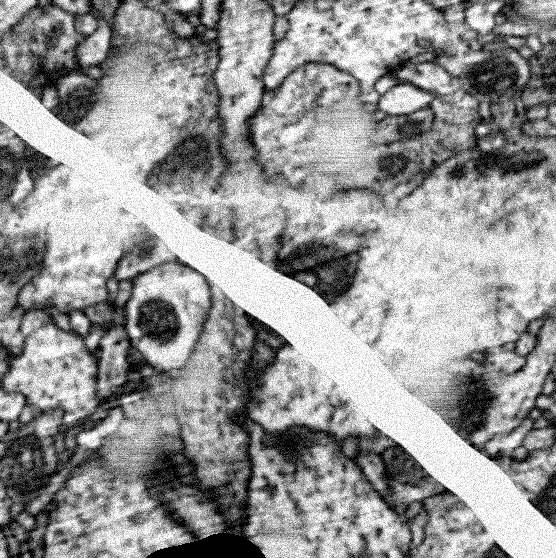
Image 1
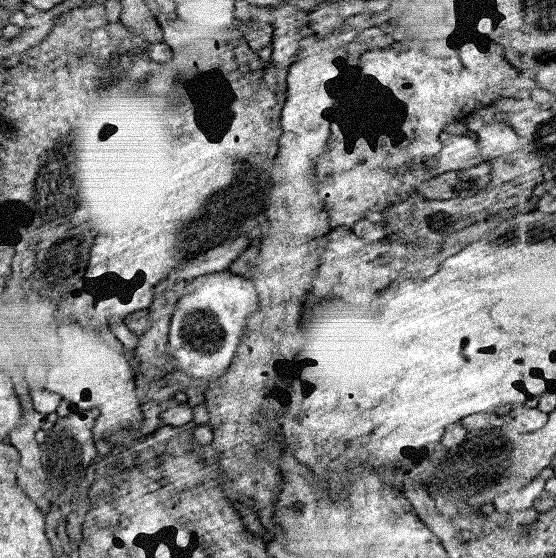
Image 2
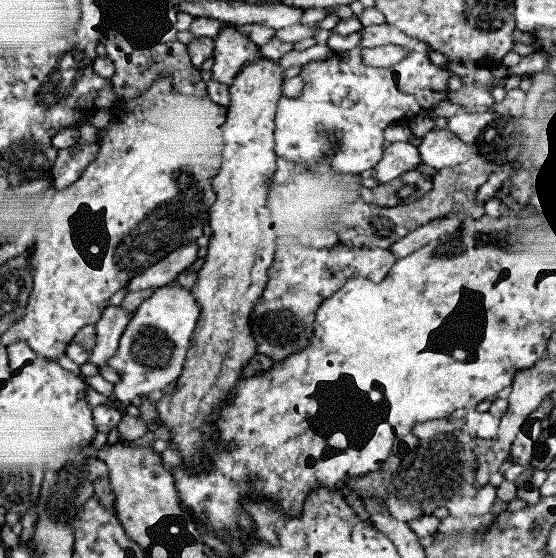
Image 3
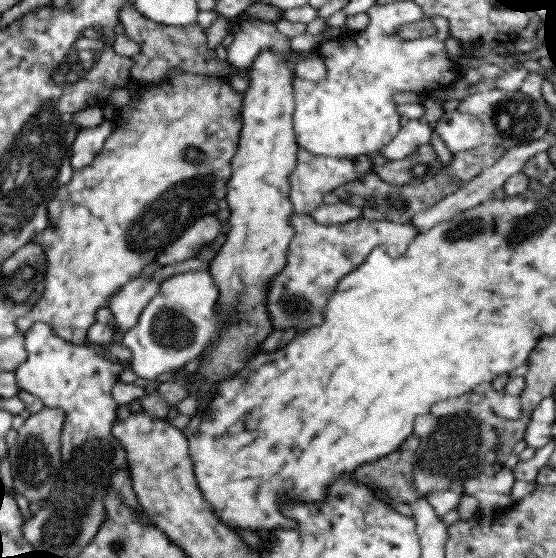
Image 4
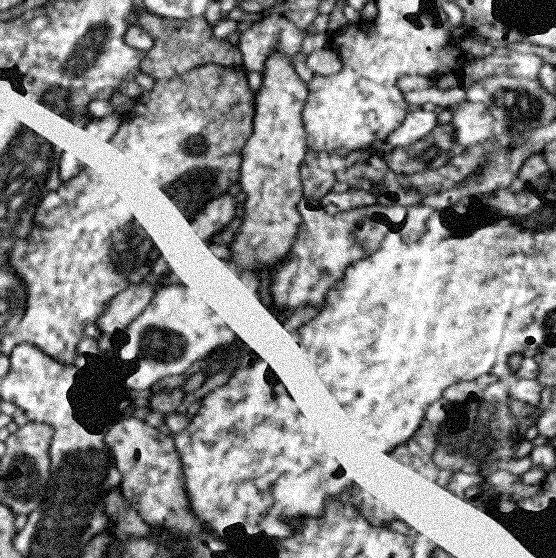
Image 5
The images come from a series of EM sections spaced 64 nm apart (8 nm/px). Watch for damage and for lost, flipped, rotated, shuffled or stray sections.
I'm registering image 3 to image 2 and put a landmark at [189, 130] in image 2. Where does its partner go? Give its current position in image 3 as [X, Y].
[133, 144]

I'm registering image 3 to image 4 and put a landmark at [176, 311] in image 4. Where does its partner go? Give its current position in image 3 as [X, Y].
[157, 332]

